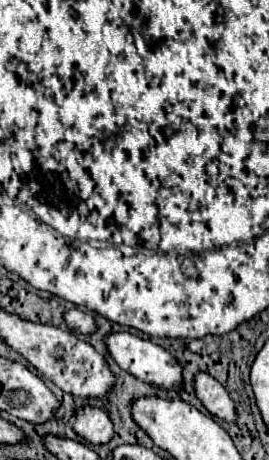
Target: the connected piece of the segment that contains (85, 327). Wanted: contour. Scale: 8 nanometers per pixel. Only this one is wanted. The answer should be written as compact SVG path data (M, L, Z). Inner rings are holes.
M78 308L68 310L68 312L64 314L64 318L66 318L68 328L74 330L74 332L80 332L80 334L92 334L92 332L98 330L98 324L94 322L94 318L92 318L90 314L78 310Z

